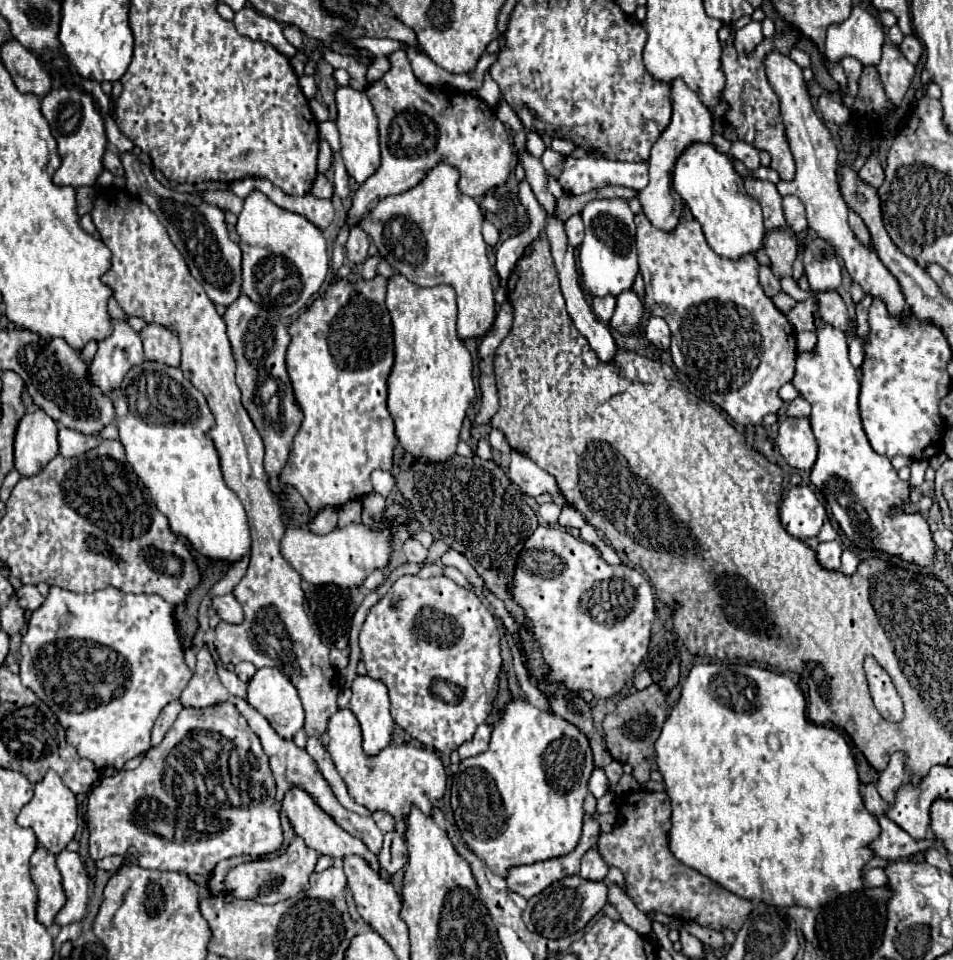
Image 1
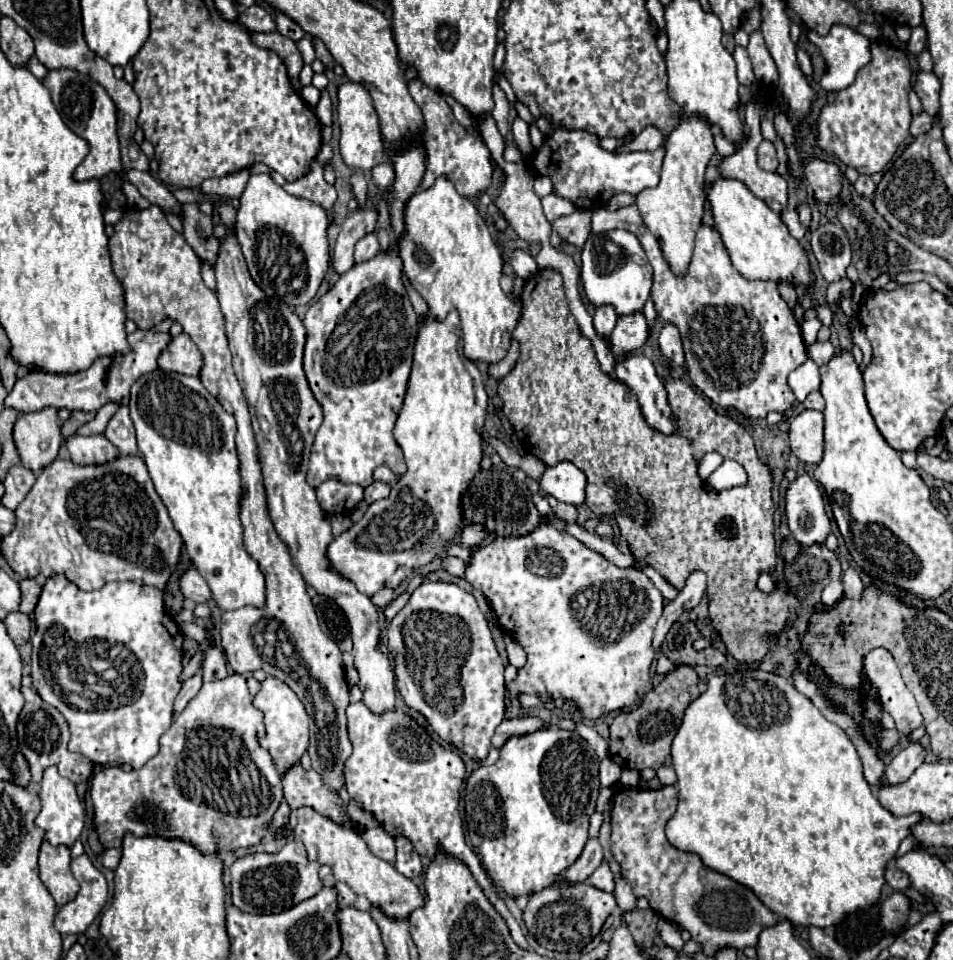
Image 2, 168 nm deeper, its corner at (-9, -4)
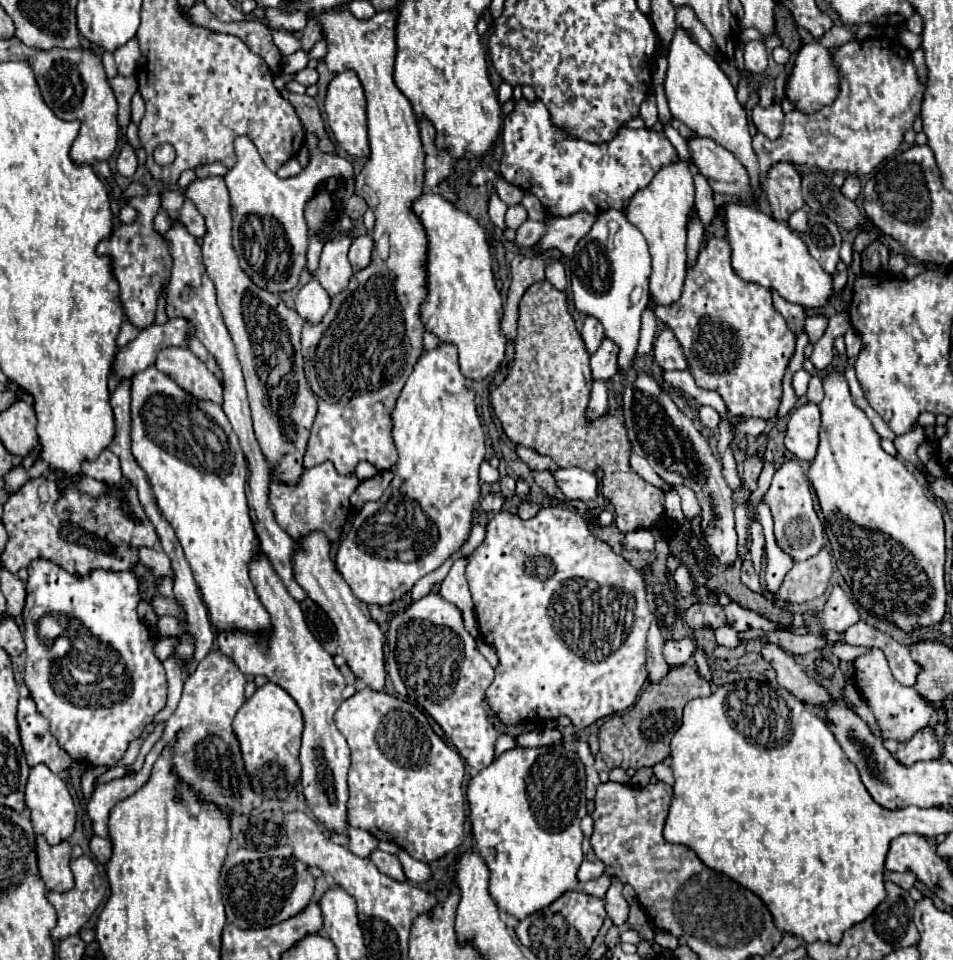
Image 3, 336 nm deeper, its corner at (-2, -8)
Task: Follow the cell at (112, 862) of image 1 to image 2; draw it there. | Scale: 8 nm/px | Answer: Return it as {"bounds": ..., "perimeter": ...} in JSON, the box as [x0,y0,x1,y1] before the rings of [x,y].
{"bounds":[102,848,122,870],"perimeter":[[[110,848],[110,850],[104,850],[104,854],[102,854],[102,864],[104,864],[104,868],[114,870],[114,868],[118,866],[120,858],[122,858],[122,850],[120,850],[120,848]]]}

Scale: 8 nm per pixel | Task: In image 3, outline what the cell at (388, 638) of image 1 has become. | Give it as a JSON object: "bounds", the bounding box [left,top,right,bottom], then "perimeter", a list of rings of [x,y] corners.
{"bounds":[387,592,497,768],"perimeter":[[[431,592],[391,620],[387,644],[387,674],[397,694],[413,698],[433,716],[471,768],[489,766],[495,760],[497,732],[485,714],[483,696],[493,682],[493,668],[479,654],[475,638],[463,628],[461,612]]]}

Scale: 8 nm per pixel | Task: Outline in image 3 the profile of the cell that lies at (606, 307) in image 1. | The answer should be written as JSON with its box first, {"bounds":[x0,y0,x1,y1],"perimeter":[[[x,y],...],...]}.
{"bounds":[581,316,603,354],"perimeter":[[[587,316],[585,322],[583,322],[583,328],[581,328],[581,336],[585,340],[587,352],[593,354],[599,348],[601,340],[603,340],[603,326],[601,326],[601,322],[597,318]]]}

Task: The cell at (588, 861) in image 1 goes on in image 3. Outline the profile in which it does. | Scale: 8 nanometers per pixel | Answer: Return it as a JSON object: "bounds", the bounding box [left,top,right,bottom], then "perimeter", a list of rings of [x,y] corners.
{"bounds":[583,876,611,898],"perimeter":[[[599,876],[599,878],[595,878],[595,880],[585,882],[585,884],[583,884],[583,892],[589,894],[589,896],[595,896],[595,898],[605,898],[605,894],[607,894],[607,890],[609,890],[609,884],[611,884],[609,876]]]}

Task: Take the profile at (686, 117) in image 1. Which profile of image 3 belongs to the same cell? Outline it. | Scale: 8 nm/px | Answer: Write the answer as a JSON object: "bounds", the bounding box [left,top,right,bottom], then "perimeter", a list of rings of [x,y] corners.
{"bounds":[627,162,695,306],"perimeter":[[[677,162],[661,168],[647,188],[641,188],[631,198],[631,204],[627,208],[627,218],[633,226],[639,228],[639,232],[645,236],[653,270],[649,276],[649,288],[651,298],[649,306],[655,304],[673,304],[681,296],[681,288],[685,282],[685,244],[687,244],[687,224],[689,224],[689,212],[695,204],[695,188],[693,188],[693,176],[689,170],[689,164]]]}

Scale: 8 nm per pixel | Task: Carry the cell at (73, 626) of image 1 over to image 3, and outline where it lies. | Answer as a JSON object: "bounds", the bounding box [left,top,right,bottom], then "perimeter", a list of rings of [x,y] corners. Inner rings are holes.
{"bounds":[23,558,167,766],"perimeter":[[[37,558],[29,564],[27,568],[29,572],[29,580],[27,580],[27,600],[25,600],[25,608],[23,608],[23,622],[25,622],[25,644],[27,644],[27,664],[25,664],[25,686],[31,690],[31,698],[37,704],[37,710],[51,722],[51,734],[59,740],[59,746],[77,762],[87,762],[91,766],[113,766],[115,762],[119,762],[129,746],[131,740],[135,740],[141,730],[153,720],[153,716],[165,708],[165,700],[167,700],[167,680],[165,680],[165,670],[163,664],[157,660],[157,656],[153,654],[153,636],[149,632],[149,628],[137,618],[137,602],[141,600],[139,596],[139,582],[135,578],[135,574],[131,570],[123,570],[121,574],[113,574],[111,570],[93,570],[93,574],[87,574],[85,578],[77,578],[77,574],[69,574],[67,570],[61,570],[61,566],[57,566],[55,562],[49,562],[45,558]],[[43,620],[49,622],[49,626],[43,624]],[[75,648],[75,656],[67,656],[69,650]],[[99,652],[107,652],[107,654],[99,654]],[[111,668],[115,668],[115,674],[103,674],[109,672]],[[91,670],[93,674],[99,672],[99,680],[83,680],[77,674]]]}

